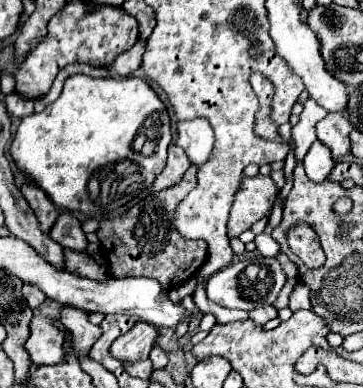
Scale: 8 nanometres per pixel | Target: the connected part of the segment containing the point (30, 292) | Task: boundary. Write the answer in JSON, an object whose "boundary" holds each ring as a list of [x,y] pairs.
{"boundary":[[[25,284],[23,296],[25,296],[25,302],[29,304],[29,308],[37,308],[37,306],[43,304],[45,298],[47,298],[47,296],[43,296],[43,292],[39,292],[39,288],[35,288],[35,286],[31,286],[31,284]]]}

